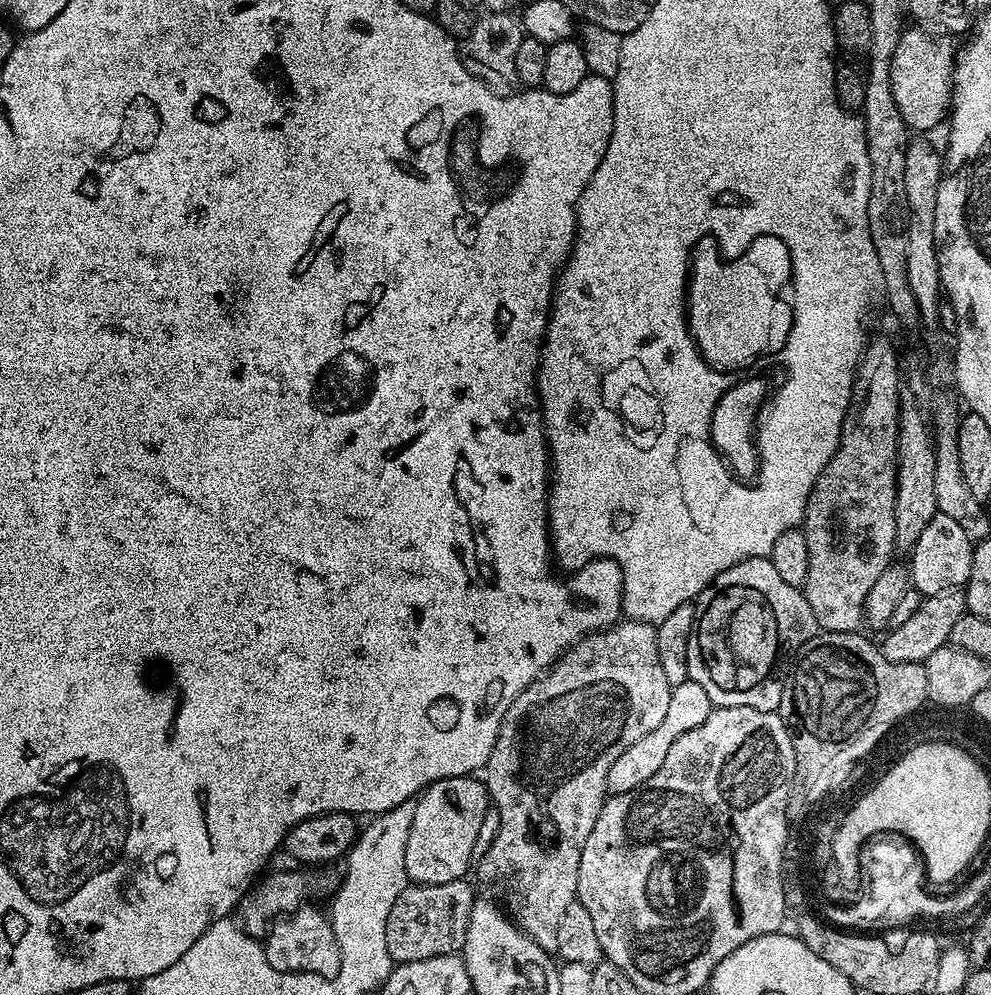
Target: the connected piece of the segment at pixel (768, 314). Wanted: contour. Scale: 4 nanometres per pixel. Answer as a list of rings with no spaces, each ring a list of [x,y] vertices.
[[[757,240],[748,256],[734,264],[722,264],[712,243],[700,244],[693,277],[692,327],[700,342],[700,352],[707,352],[710,362],[744,364],[744,360],[752,360],[756,352],[772,352],[772,348],[780,348],[780,340],[784,340],[784,332],[788,331],[788,314],[782,314],[778,307],[778,281],[788,275],[787,264],[787,252],[779,240]]]

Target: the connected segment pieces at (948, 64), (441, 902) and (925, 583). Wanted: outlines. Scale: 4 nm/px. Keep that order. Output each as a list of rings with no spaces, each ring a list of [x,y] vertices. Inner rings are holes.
[[[908,26],[900,34],[900,41],[894,50],[894,58],[890,62],[890,90],[894,90],[894,102],[898,106],[898,114],[906,122],[909,130],[916,134],[928,134],[931,128],[945,123],[952,106],[952,69],[956,66],[958,44],[953,37],[929,30],[924,26]]]
[[[461,878],[441,884],[412,884],[401,887],[398,898],[387,905],[388,917],[384,920],[384,948],[393,956],[396,964],[450,956],[463,949],[474,903],[472,888],[466,881],[467,879]]]
[[[938,511],[910,549],[912,561],[907,561],[906,567],[911,587],[921,597],[963,589],[970,578],[973,547],[974,542],[968,537],[966,530],[962,530],[962,526],[954,522],[954,518],[946,518],[946,514]]]

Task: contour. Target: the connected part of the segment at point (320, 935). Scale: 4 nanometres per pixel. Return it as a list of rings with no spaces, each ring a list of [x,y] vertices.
[[[301,906],[295,912],[275,921],[263,941],[264,953],[283,972],[312,972],[316,976],[336,976],[342,966],[342,954],[332,929],[332,921],[313,906]]]

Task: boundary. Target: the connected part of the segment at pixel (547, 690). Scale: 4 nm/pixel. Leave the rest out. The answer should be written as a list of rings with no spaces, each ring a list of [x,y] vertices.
[[[624,618],[621,621],[621,624],[620,622],[613,623],[611,628],[601,628],[599,632],[588,633],[584,639],[573,644],[544,675],[537,678],[530,686],[526,686],[522,694],[514,698],[514,702],[510,702],[510,710],[506,710],[506,718],[502,718],[500,733],[494,742],[494,750],[486,765],[488,795],[495,812],[500,815],[500,825],[490,850],[486,855],[479,857],[474,873],[476,872],[477,878],[493,892],[491,895],[506,905],[506,912],[512,923],[534,942],[538,942],[538,946],[542,946],[550,953],[555,953],[558,946],[558,925],[562,922],[562,913],[566,911],[566,906],[570,906],[576,900],[578,862],[582,862],[582,846],[586,846],[586,838],[590,838],[590,830],[594,830],[594,822],[598,822],[598,814],[602,810],[604,801],[610,795],[608,790],[610,766],[618,762],[618,754],[622,754],[622,750],[634,746],[638,738],[646,738],[646,734],[650,734],[650,730],[654,730],[654,726],[662,722],[662,717],[670,706],[672,685],[666,682],[666,674],[662,674],[662,662],[658,662],[655,627],[641,620]]]

